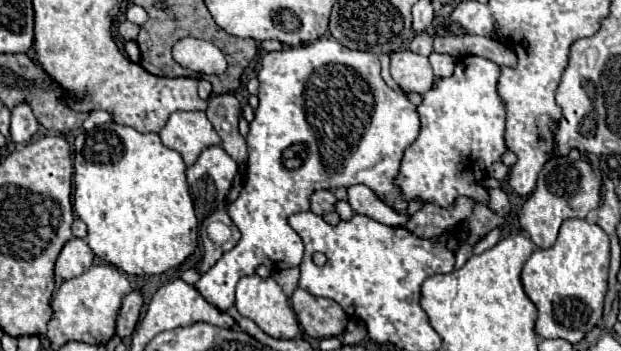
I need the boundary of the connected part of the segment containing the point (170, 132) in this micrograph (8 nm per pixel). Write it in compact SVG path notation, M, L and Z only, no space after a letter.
M174 112L160 130L162 144L176 150L186 166L192 166L204 148L220 144L220 136L212 128L204 112Z

